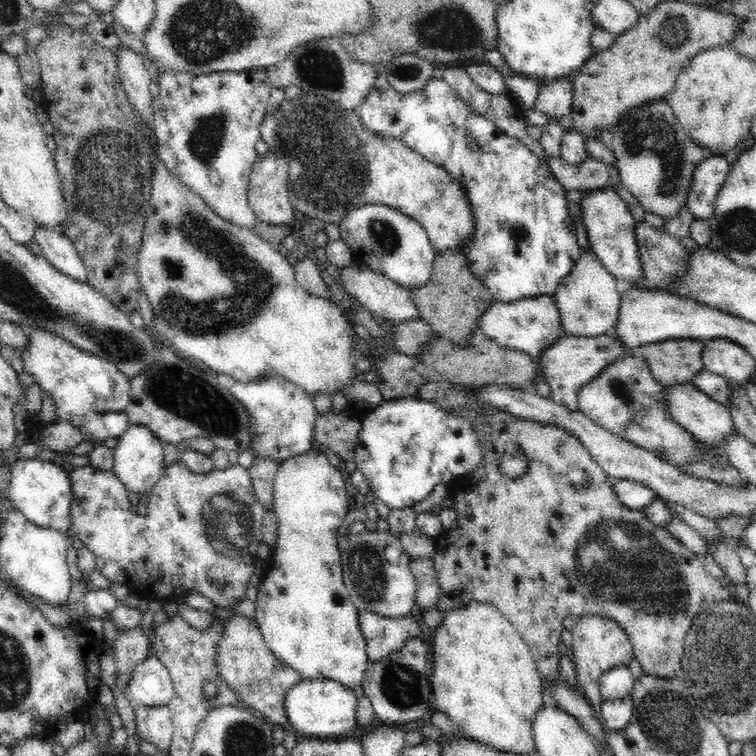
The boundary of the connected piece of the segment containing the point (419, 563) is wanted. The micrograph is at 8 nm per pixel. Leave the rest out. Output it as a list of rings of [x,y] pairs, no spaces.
[[[411,558],[409,560],[409,569],[414,575],[417,586],[415,604],[422,611],[434,608],[439,601],[440,587],[432,559]]]

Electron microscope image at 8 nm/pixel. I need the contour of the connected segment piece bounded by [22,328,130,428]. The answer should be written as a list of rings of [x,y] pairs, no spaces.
[[[27,328],[27,345],[22,350],[22,362],[24,371],[32,375],[34,384],[54,399],[57,422],[68,421],[80,428],[88,418],[88,412],[122,412],[130,402],[130,379],[114,364],[92,353],[80,351],[50,331]]]

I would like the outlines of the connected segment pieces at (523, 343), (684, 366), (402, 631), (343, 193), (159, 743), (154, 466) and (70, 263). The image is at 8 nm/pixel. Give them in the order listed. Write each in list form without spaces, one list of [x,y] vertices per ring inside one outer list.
[[[548,295],[524,298],[512,303],[496,301],[479,316],[477,328],[478,332],[484,333],[496,344],[524,352],[531,358],[538,358],[545,348],[565,336],[556,301]]]
[[[663,339],[642,345],[637,355],[648,362],[652,375],[662,384],[670,386],[691,380],[704,370],[702,349],[704,343],[696,339]]]
[[[359,610],[359,627],[367,641],[367,655],[372,663],[378,663],[399,650],[408,639],[420,636],[420,628],[412,615],[402,617],[386,617]]]
[[[301,94],[296,100],[284,99],[273,115],[265,115],[261,139],[269,144],[270,153],[283,156],[289,164],[290,199],[292,206],[312,218],[340,223],[348,212],[362,204],[386,204],[397,208],[426,230],[436,252],[463,252],[464,244],[476,232],[475,215],[466,190],[440,165],[428,162],[390,136],[374,135],[364,127],[357,111],[349,111],[322,95]]]
[[[168,706],[136,707],[134,710],[138,736],[154,744],[160,753],[169,751],[173,738],[173,721]]]
[[[131,424],[128,425],[124,434],[119,436],[117,445],[113,448],[113,454],[114,464],[112,470],[124,483],[126,490],[136,492],[138,496],[150,494],[166,466],[165,452],[160,439],[157,439],[156,435],[148,427]]]
[[[38,226],[34,241],[42,249],[42,257],[58,272],[72,280],[87,282],[87,268],[77,248],[62,232]]]

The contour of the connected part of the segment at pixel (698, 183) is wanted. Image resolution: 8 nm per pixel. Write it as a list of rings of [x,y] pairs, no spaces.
[[[723,156],[704,159],[696,165],[685,206],[696,219],[708,220],[715,212],[715,198],[723,187],[731,165]]]

